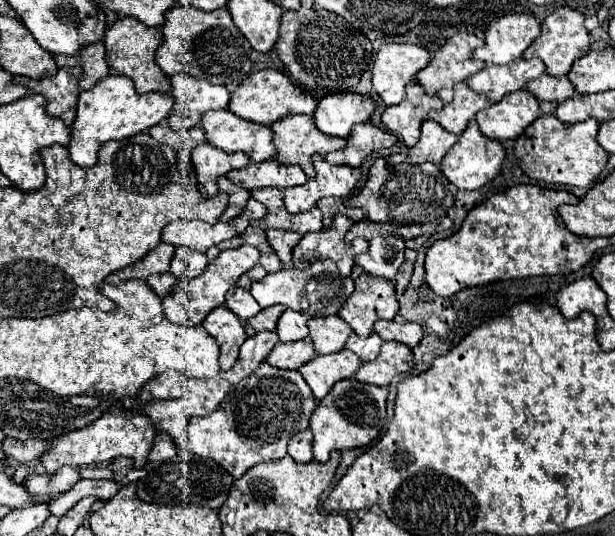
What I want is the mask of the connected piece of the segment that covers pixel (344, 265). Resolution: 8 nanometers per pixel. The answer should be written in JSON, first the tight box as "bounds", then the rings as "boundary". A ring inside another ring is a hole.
{"bounds":[292,214,368,276],"boundary":[[[344,214],[334,216],[334,224],[330,228],[324,228],[320,232],[304,234],[298,246],[292,252],[294,268],[308,268],[308,264],[316,260],[334,260],[340,274],[350,276],[354,266],[354,256],[364,254],[368,250],[368,242],[364,238],[356,238],[352,244],[344,242],[346,232],[352,228],[352,220]]]}

